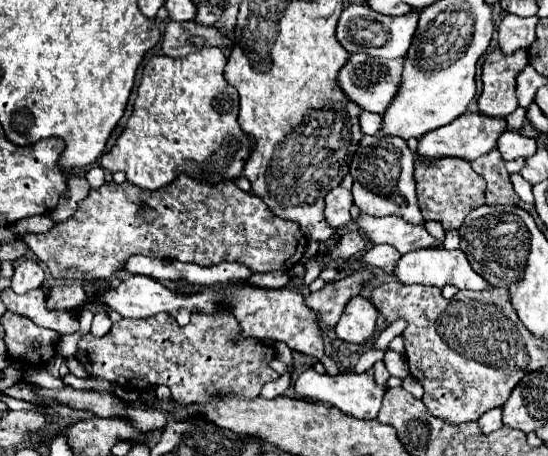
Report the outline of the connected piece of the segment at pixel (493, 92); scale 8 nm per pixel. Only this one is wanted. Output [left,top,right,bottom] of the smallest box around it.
[477,45,527,117]

